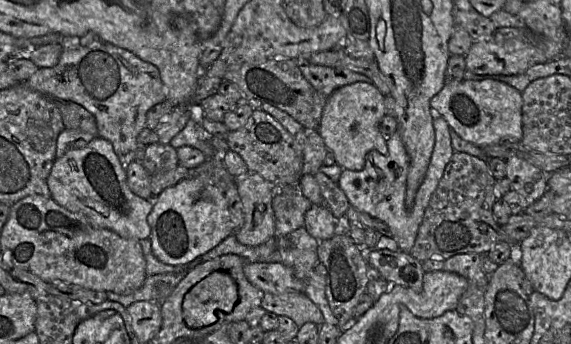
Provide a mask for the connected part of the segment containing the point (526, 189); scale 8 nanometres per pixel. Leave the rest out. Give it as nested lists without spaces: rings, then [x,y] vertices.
[[[511,156],[505,162],[506,178],[510,181],[511,189],[522,195],[528,205],[546,193],[548,173],[518,156]]]

